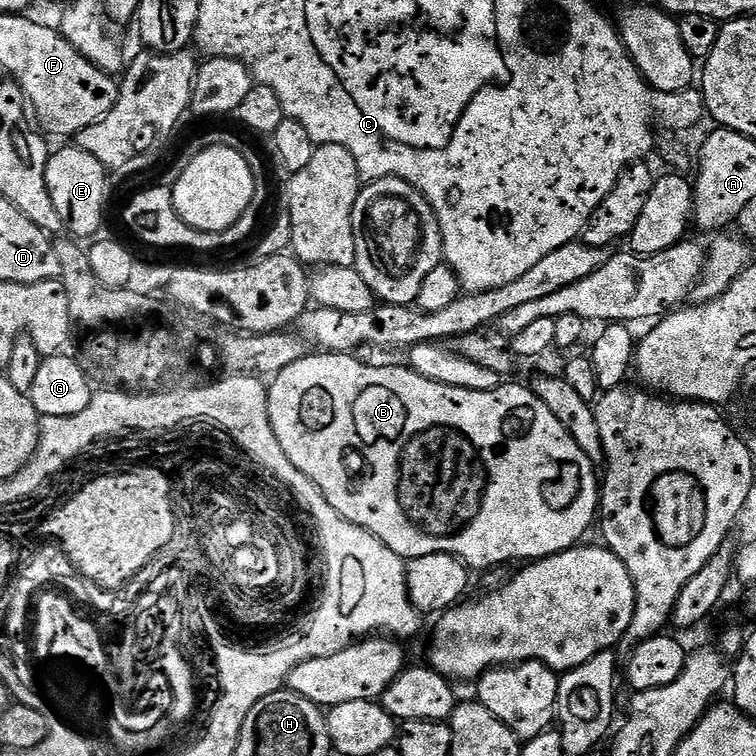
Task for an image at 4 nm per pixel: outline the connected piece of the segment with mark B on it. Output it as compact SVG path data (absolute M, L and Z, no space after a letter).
M329 352L327 354L309 354L294 366L286 366L276 376L271 377L268 384L268 417L270 426L274 426L274 434L278 434L278 443L286 450L286 458L338 510L346 522L354 522L354 526L362 526L374 538L378 538L394 554L398 554L406 562L414 558L422 558L426 554L450 554L456 556L469 569L496 568L499 564L508 564L511 560L531 562L553 556L567 548L577 547L585 539L588 527L598 520L601 485L598 483L598 472L592 460L586 458L578 442L568 433L566 426L546 410L546 406L532 393L531 387L520 384L501 383L499 388L491 388L489 392L482 390L466 390L458 386L446 386L442 382L434 382L422 374L418 374L411 366L395 368L388 364L379 368L376 364L363 364L352 354Z

